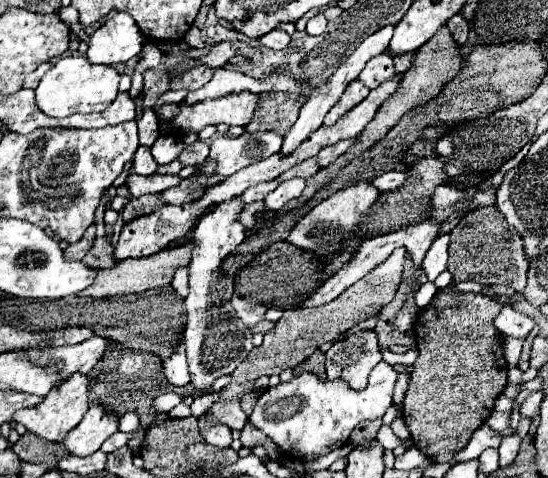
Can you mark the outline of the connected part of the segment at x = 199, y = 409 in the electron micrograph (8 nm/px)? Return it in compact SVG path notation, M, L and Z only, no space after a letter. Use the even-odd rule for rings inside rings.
M204 393L204 395L200 395L200 397L196 397L194 399L194 403L190 405L190 409L192 409L192 417L202 417L204 413L206 413L206 409L214 403L218 399L218 393Z

